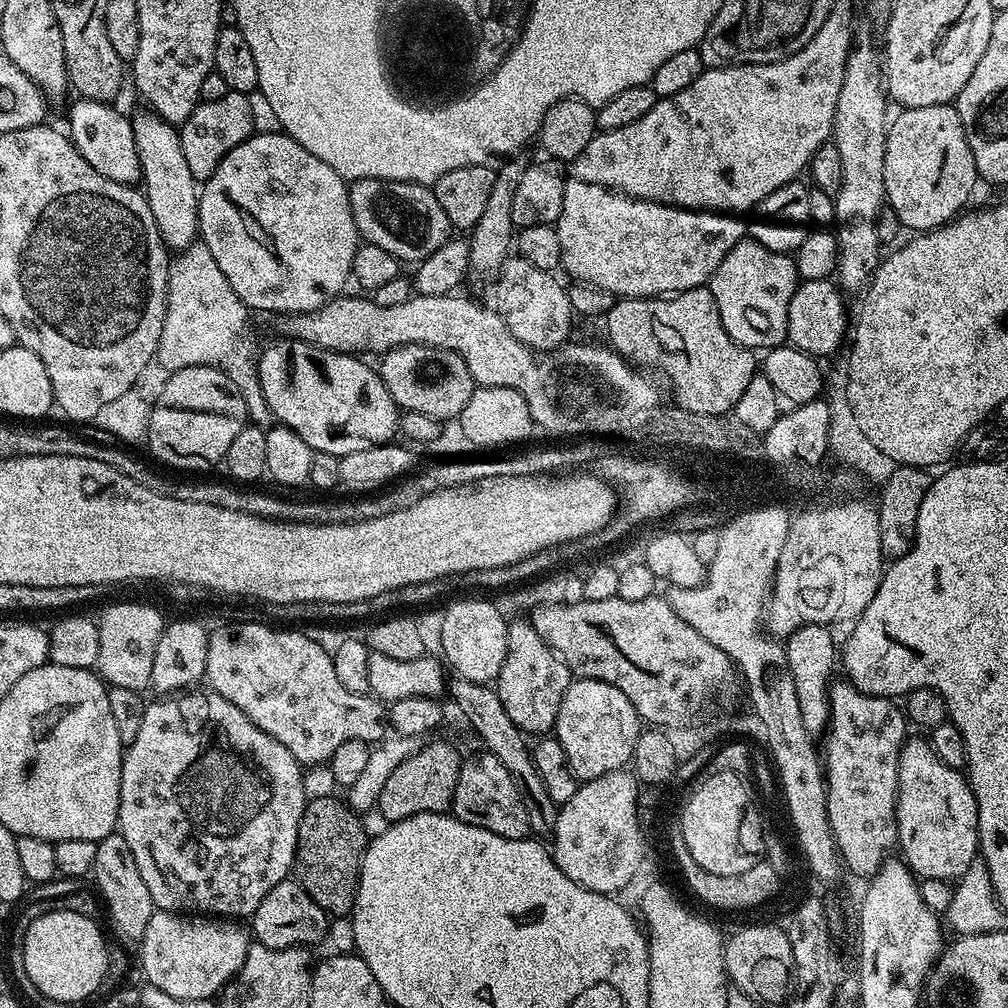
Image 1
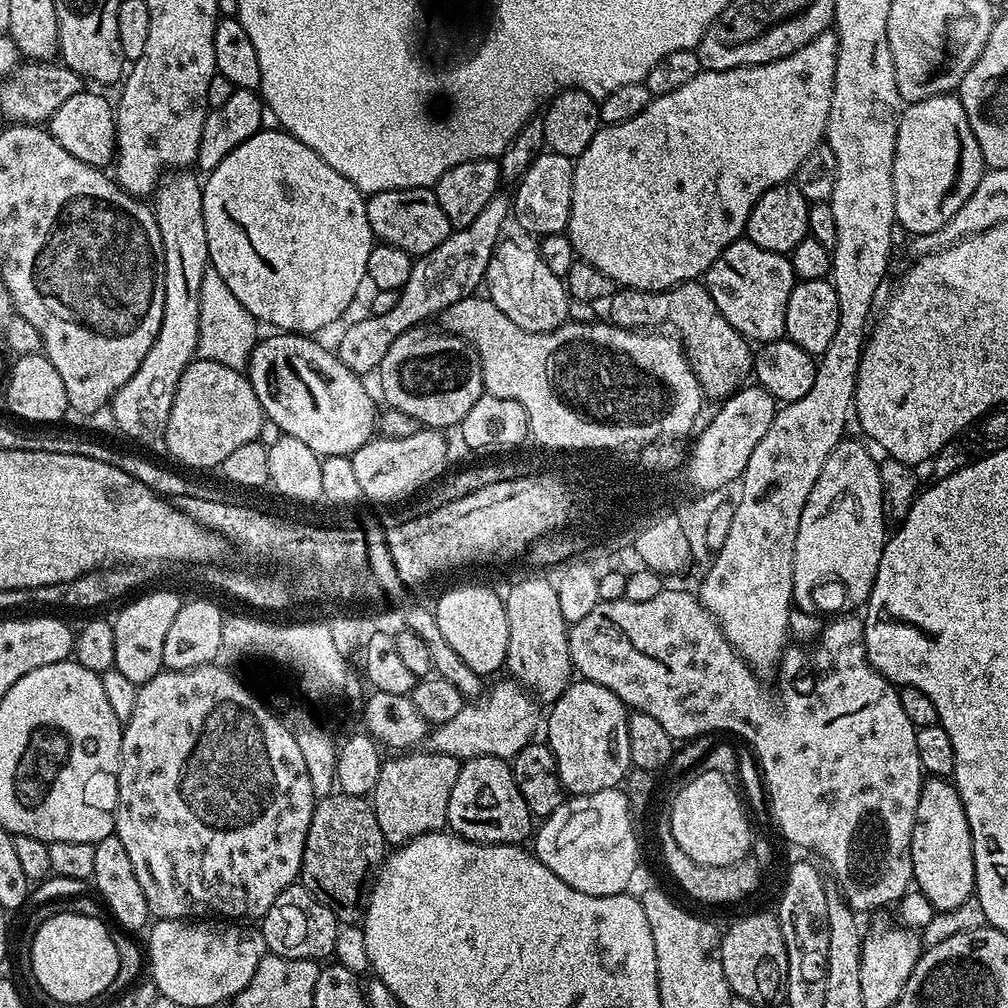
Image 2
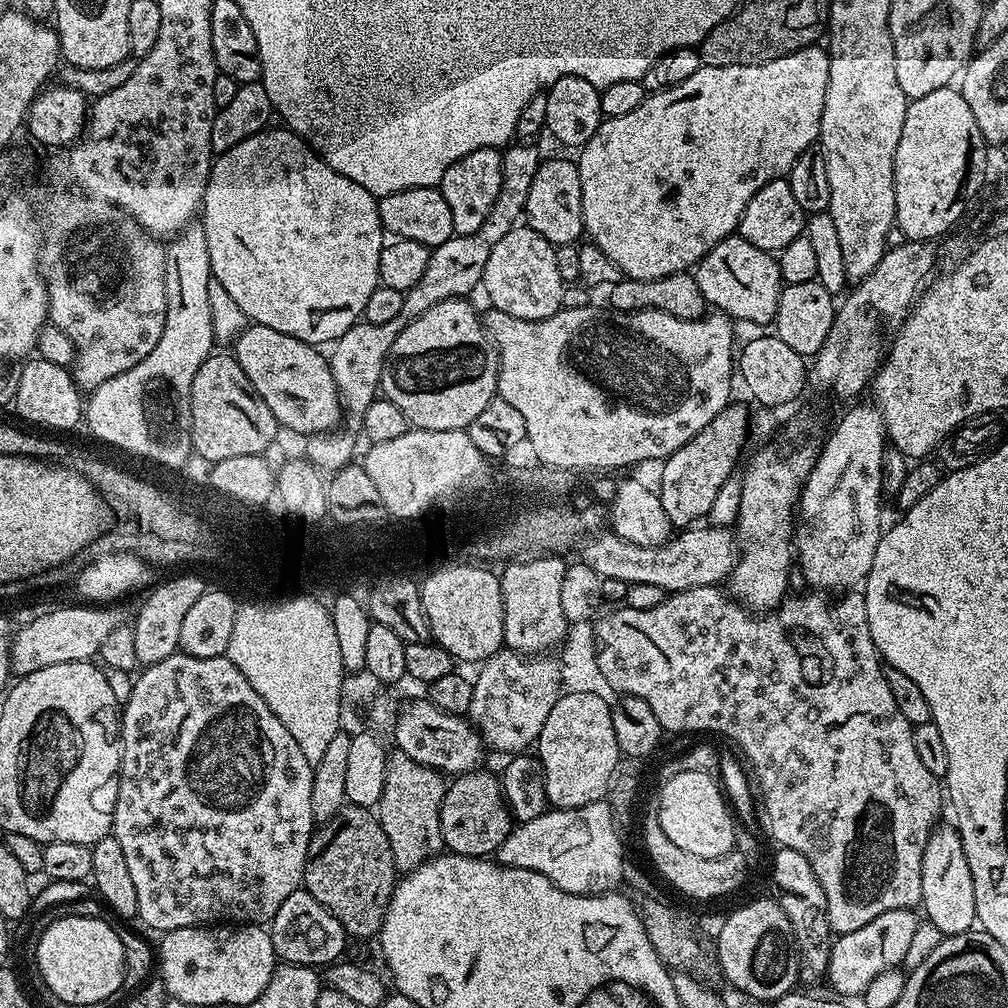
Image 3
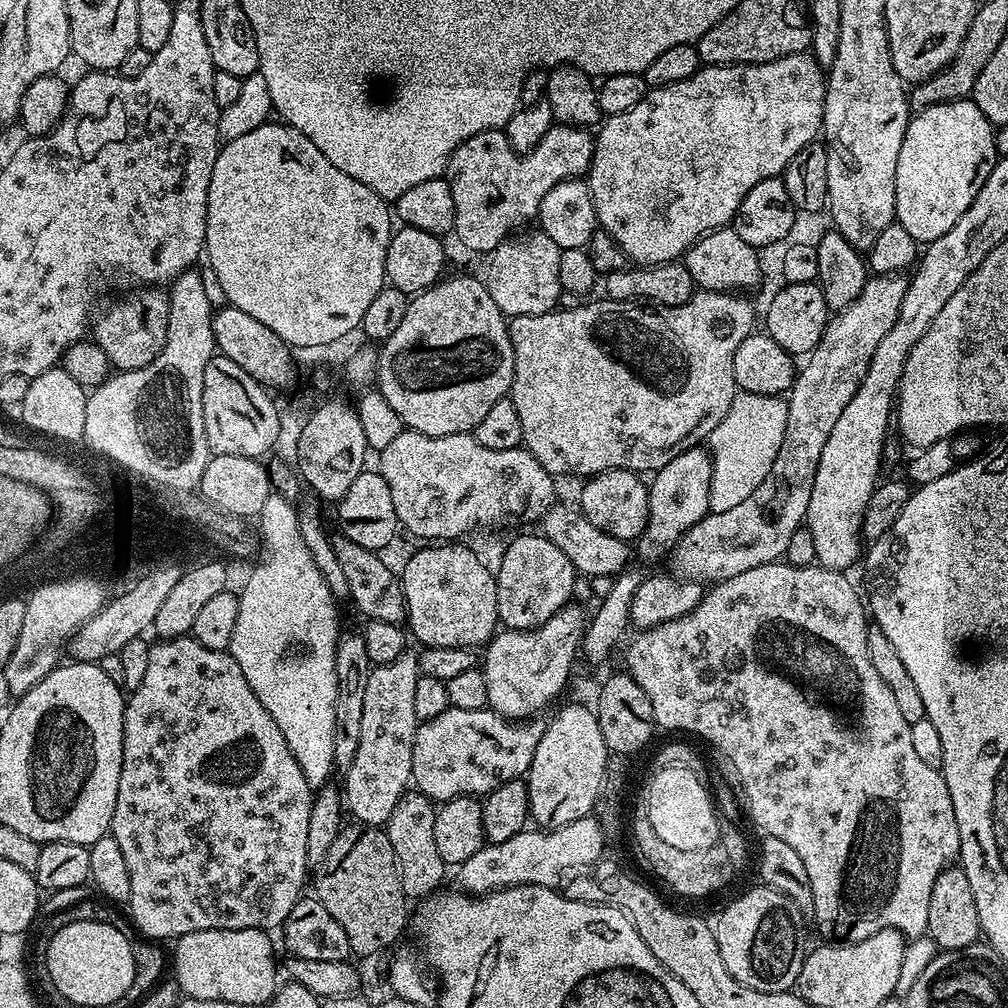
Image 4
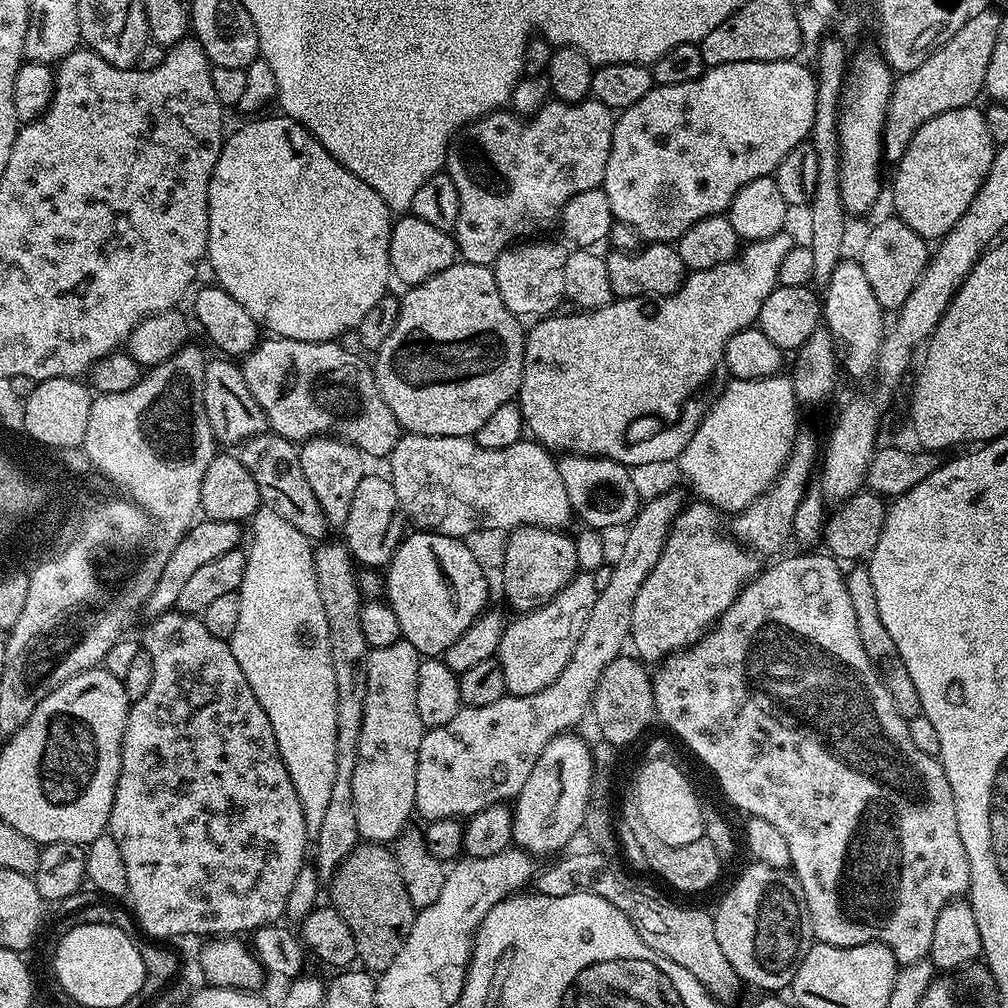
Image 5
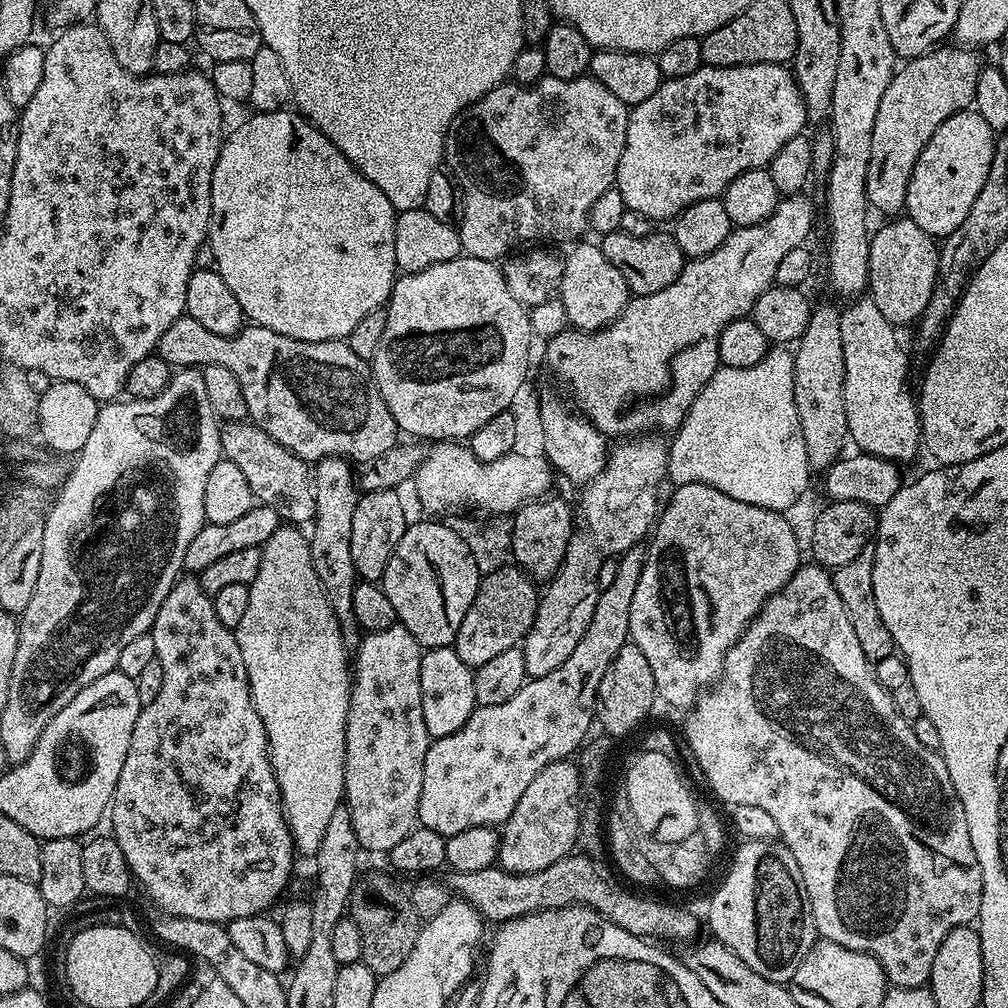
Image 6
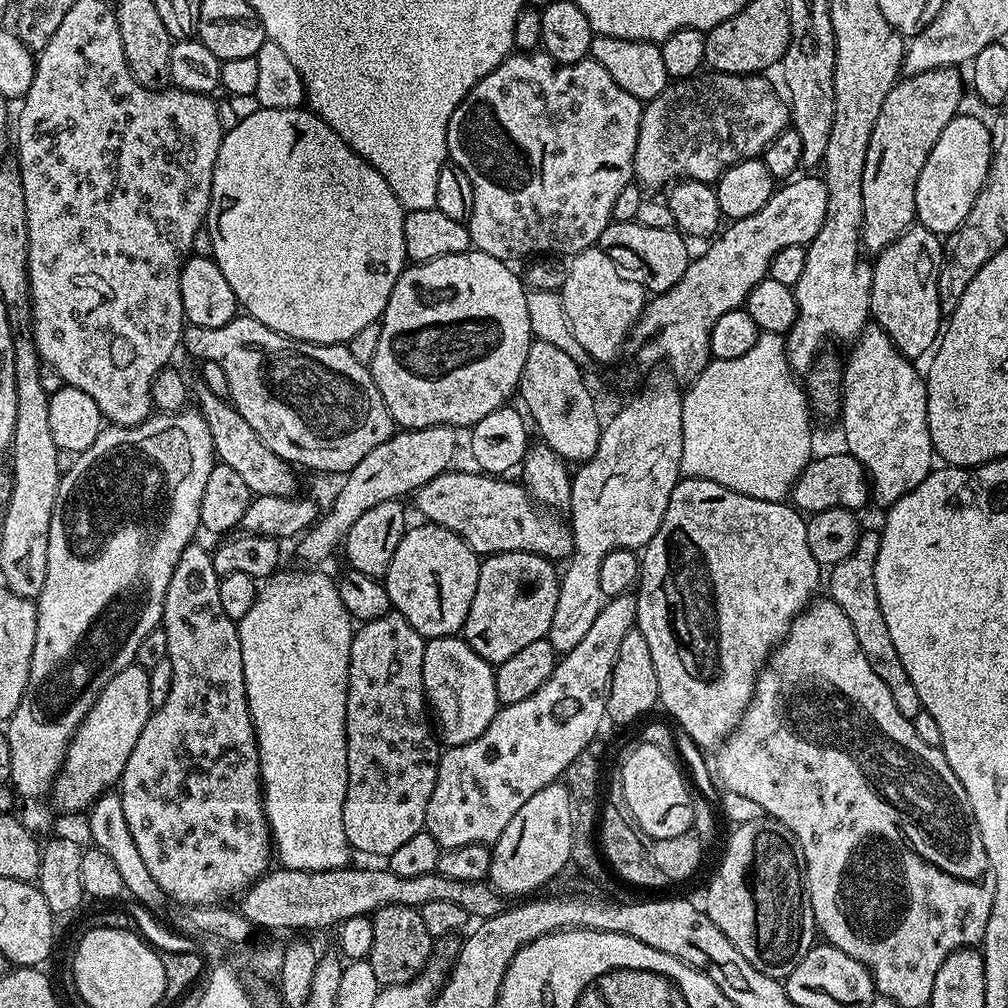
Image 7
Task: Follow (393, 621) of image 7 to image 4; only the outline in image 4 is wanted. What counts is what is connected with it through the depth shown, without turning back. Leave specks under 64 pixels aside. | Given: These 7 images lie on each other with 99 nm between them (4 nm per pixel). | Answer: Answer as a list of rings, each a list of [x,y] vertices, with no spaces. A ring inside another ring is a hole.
[[[411,651],[405,652],[394,662],[377,664],[368,675],[366,694],[362,705],[362,735],[358,741],[358,752],[354,754],[354,762],[343,773],[342,799],[347,811],[352,811],[351,819],[362,824],[373,826],[387,825],[390,814],[394,814],[394,806],[409,791],[412,784],[412,751],[418,721],[414,714],[414,682],[418,675],[418,660]]]

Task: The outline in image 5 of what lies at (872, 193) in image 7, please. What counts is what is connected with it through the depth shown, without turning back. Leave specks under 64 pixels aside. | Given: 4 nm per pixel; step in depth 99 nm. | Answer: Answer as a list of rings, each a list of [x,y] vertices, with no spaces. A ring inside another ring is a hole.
[[[976,12],[967,17],[958,34],[951,36],[941,48],[934,50],[922,66],[913,72],[906,72],[895,77],[888,103],[888,112],[884,116],[885,161],[898,162],[910,146],[910,138],[930,118],[946,114],[946,110],[958,110],[977,103],[976,99],[984,92],[986,70],[992,61],[994,46],[998,42],[1001,13]]]

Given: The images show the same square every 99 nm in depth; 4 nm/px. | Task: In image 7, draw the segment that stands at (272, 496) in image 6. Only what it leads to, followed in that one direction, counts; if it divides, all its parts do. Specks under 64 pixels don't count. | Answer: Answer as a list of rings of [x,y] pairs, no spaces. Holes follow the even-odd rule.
[[[197,383],[194,388],[194,400],[202,418],[206,418],[206,426],[210,426],[212,451],[218,457],[219,463],[230,466],[230,470],[238,470],[238,475],[246,481],[246,486],[258,496],[291,496],[297,491],[296,476],[293,465],[287,460],[278,458],[270,446],[266,446],[254,434],[250,422],[238,414],[225,397],[215,396],[205,384]]]

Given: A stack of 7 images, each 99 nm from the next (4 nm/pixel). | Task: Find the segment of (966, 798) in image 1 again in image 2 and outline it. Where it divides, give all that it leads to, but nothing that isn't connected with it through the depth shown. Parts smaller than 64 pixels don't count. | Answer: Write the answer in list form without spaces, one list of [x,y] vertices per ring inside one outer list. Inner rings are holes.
[[[944,778],[925,779],[918,798],[910,854],[912,855],[912,878],[915,887],[922,894],[926,894],[926,898],[930,898],[936,912],[949,912],[960,908],[967,900],[973,899],[976,875],[974,874],[974,850],[972,849],[970,822],[966,822],[966,810],[955,783]]]

